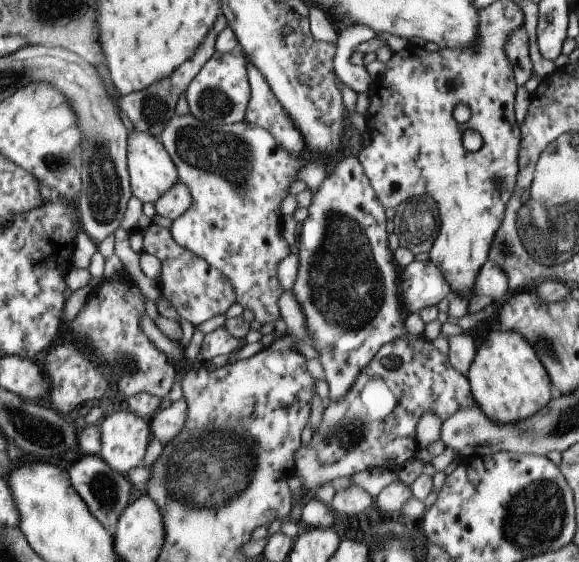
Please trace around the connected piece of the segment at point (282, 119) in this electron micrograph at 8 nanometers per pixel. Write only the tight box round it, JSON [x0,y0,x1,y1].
[246,62,306,155]

